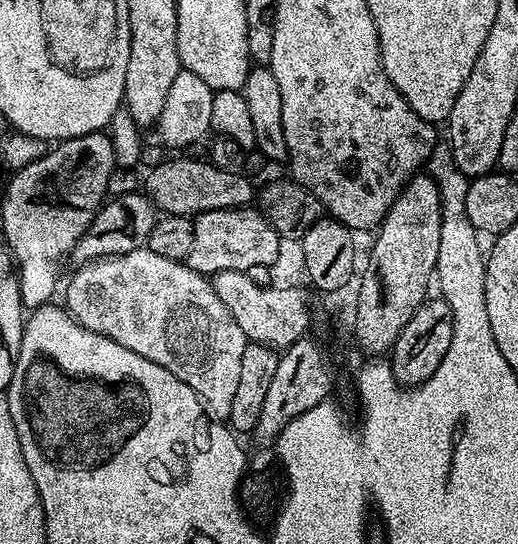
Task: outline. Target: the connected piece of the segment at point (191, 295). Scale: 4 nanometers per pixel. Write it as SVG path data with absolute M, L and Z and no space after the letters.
M147 247L135 249L126 255L118 255L117 257L100 257L96 261L81 264L77 269L80 270L73 275L72 282L68 285L68 302L66 302L68 314L82 327L86 327L98 335L106 335L106 339L114 339L114 343L122 343L122 347L134 351L134 355L142 355L142 359L150 359L150 363L158 363L158 367L166 367L166 371L170 371L170 375L182 379L182 383L189 385L198 394L200 402L204 404L204 412L213 422L227 422L230 407L234 407L234 395L238 388L238 378L242 368L242 351L246 351L250 342L242 333L242 329L238 327L238 323L234 321L234 316L215 293L209 278L203 273L194 271L185 262L162 259L162 255L154 255L154 251L150 251Z

